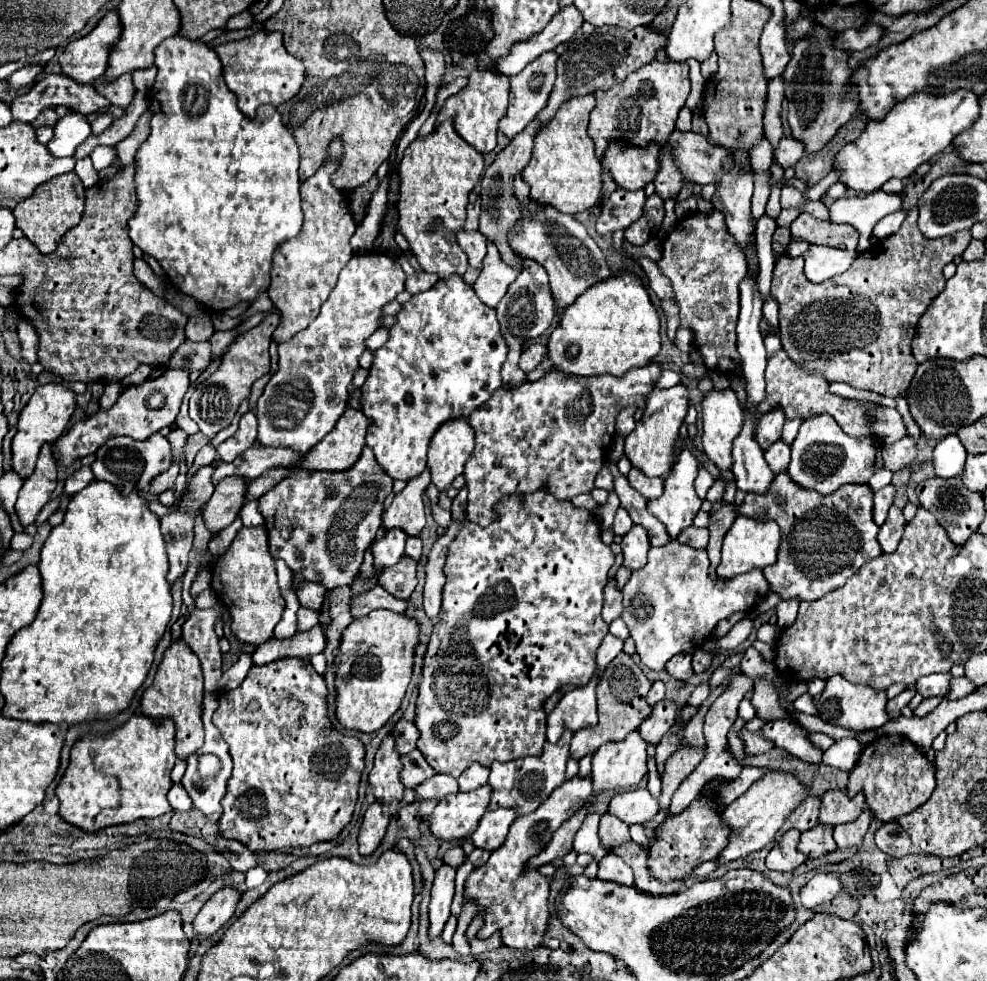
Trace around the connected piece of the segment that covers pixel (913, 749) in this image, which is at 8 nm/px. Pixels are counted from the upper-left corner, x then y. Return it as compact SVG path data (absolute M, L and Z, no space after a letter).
M883 735L865 745L859 761L851 769L847 793L849 797L863 791L873 815L879 821L895 821L929 801L935 789L935 769L927 755L905 735Z

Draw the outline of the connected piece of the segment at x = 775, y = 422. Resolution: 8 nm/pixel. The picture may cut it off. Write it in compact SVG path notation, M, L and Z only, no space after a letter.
M779 405L761 415L761 425L757 427L757 443L761 445L761 449L767 449L769 443L775 443L781 437L783 423L785 423L785 413Z

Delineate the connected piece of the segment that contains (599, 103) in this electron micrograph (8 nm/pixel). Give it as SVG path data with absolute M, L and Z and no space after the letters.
M653 61L645 67L639 67L619 87L611 87L609 91L597 91L589 127L597 147L597 157L603 157L609 139L625 139L639 147L647 145L649 141L657 141L663 145L669 133L675 129L675 119L687 101L689 87L691 81L687 63Z

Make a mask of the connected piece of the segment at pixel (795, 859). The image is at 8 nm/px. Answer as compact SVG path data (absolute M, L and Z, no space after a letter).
M789 829L781 835L781 839L773 845L773 871L793 871L797 865L805 863L805 855L797 849L799 831Z

